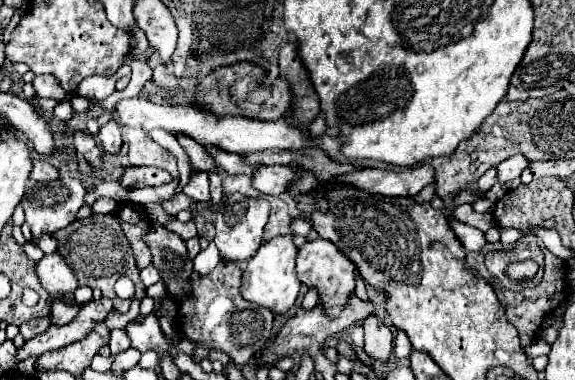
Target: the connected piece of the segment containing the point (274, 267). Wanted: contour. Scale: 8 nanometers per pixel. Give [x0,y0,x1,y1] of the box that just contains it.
[241,236,301,312]

